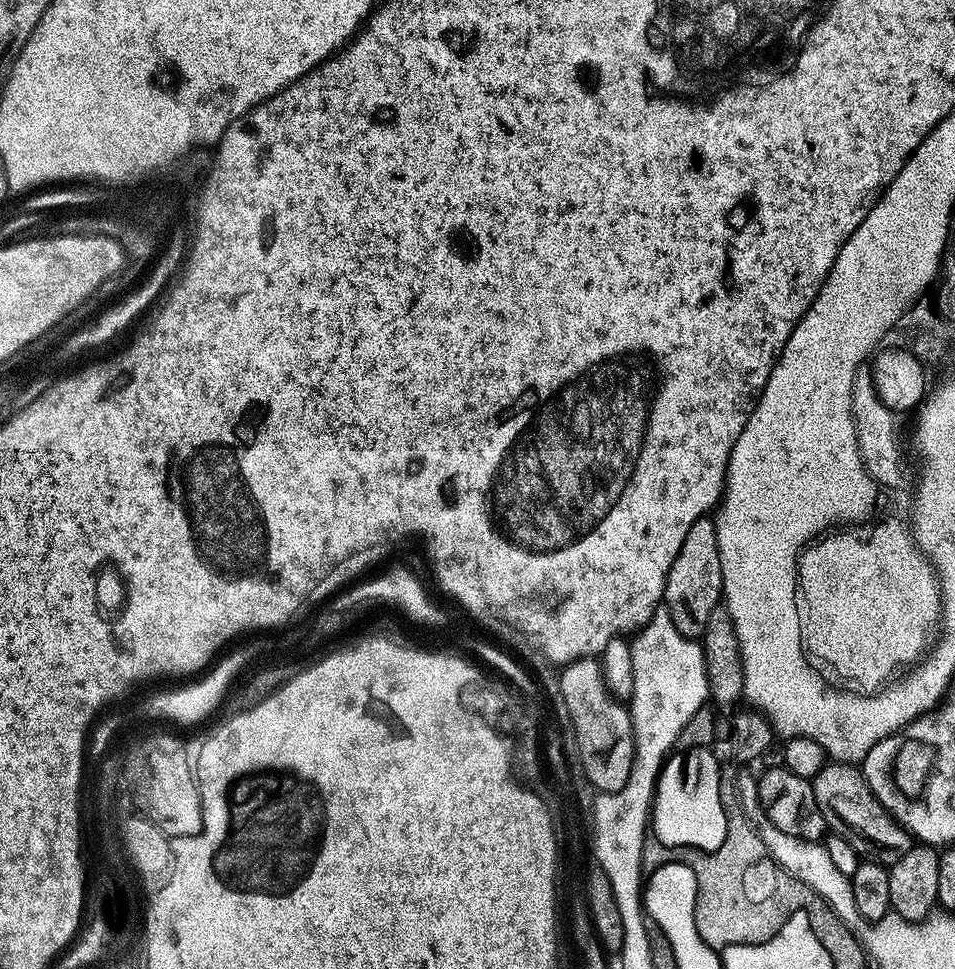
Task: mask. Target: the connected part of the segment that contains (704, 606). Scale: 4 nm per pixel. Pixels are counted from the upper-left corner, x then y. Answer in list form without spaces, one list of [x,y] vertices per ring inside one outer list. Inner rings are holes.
[[[705,518],[694,522],[682,541],[682,550],[678,550],[678,558],[674,558],[674,566],[670,566],[666,586],[664,587],[663,603],[666,611],[678,626],[683,636],[703,637],[706,621],[710,619],[710,610],[721,603],[723,590],[722,566],[718,554],[718,534],[716,521]]]

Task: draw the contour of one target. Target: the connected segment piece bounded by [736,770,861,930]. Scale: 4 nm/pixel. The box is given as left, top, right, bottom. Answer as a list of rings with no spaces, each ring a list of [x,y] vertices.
[[[742,770],[736,778],[736,792],[740,795],[740,801],[738,801],[739,807],[743,809],[744,815],[747,816],[756,833],[762,838],[768,855],[785,872],[789,872],[796,880],[800,880],[806,886],[814,889],[825,900],[829,908],[836,913],[836,917],[841,923],[848,920],[845,927],[851,930],[855,929],[861,923],[861,918],[854,906],[851,879],[844,876],[838,870],[838,866],[834,866],[834,862],[830,862],[830,854],[823,843],[794,838],[790,834],[782,834],[782,830],[778,830],[778,826],[774,826],[774,822],[770,822],[770,818],[764,813],[764,807],[760,805],[756,782],[757,777],[754,772],[752,774],[748,770]]]

